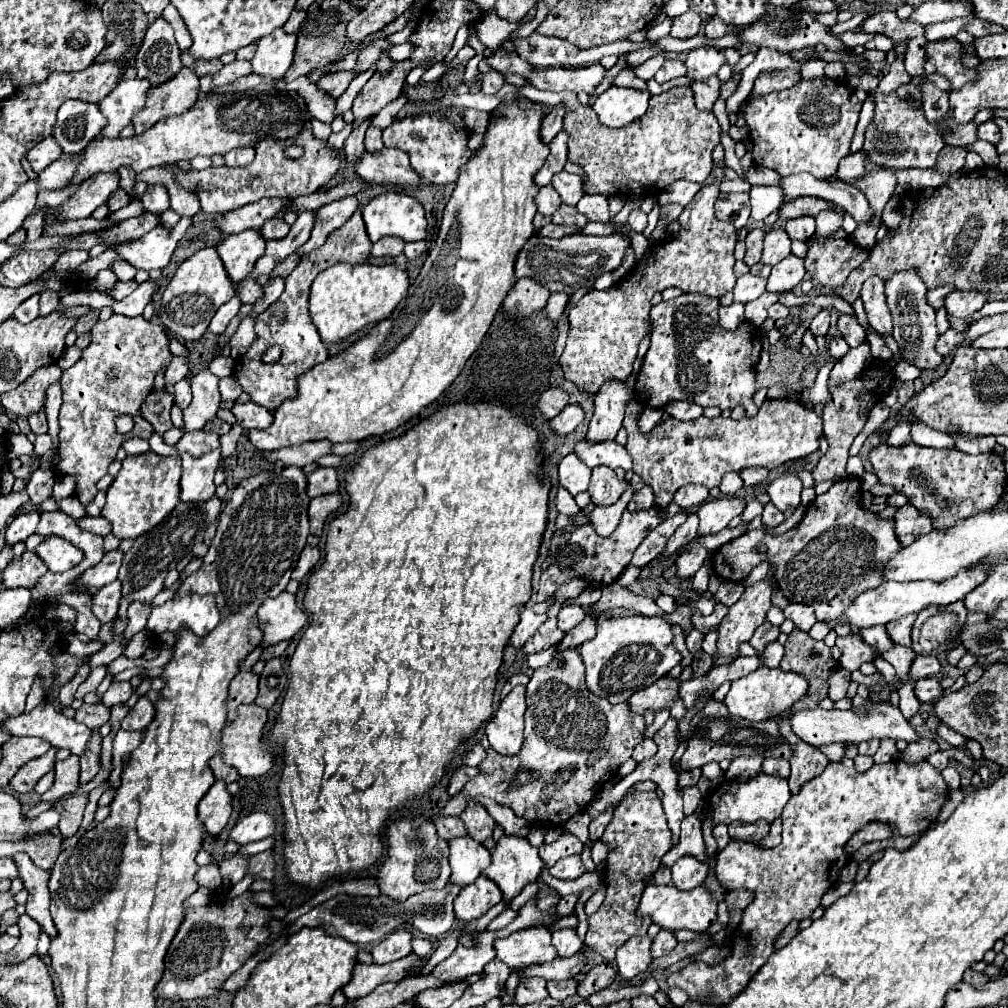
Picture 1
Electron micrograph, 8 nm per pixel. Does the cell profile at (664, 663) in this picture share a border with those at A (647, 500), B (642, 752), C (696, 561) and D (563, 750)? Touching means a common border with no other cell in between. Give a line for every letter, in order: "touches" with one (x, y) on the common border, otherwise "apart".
A: apart
B: apart
C: apart
D: touches (588, 688)

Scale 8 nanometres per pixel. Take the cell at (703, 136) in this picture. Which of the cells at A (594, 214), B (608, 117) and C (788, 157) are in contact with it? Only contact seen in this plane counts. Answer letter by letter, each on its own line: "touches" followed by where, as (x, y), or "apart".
A: touches (597, 193)
B: touches (625, 125)
C: apart

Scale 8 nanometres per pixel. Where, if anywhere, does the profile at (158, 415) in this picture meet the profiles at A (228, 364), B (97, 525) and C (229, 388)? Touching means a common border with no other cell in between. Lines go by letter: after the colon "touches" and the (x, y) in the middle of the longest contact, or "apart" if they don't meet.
A: apart
B: apart
C: apart

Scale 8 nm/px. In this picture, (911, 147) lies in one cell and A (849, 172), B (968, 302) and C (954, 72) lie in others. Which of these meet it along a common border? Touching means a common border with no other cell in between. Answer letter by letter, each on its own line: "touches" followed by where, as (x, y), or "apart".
A: touches (865, 153)
B: apart
C: apart

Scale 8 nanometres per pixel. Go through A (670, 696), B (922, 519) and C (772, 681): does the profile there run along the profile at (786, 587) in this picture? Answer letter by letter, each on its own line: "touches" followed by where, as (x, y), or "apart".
A: apart
B: touches (896, 534)
C: apart

